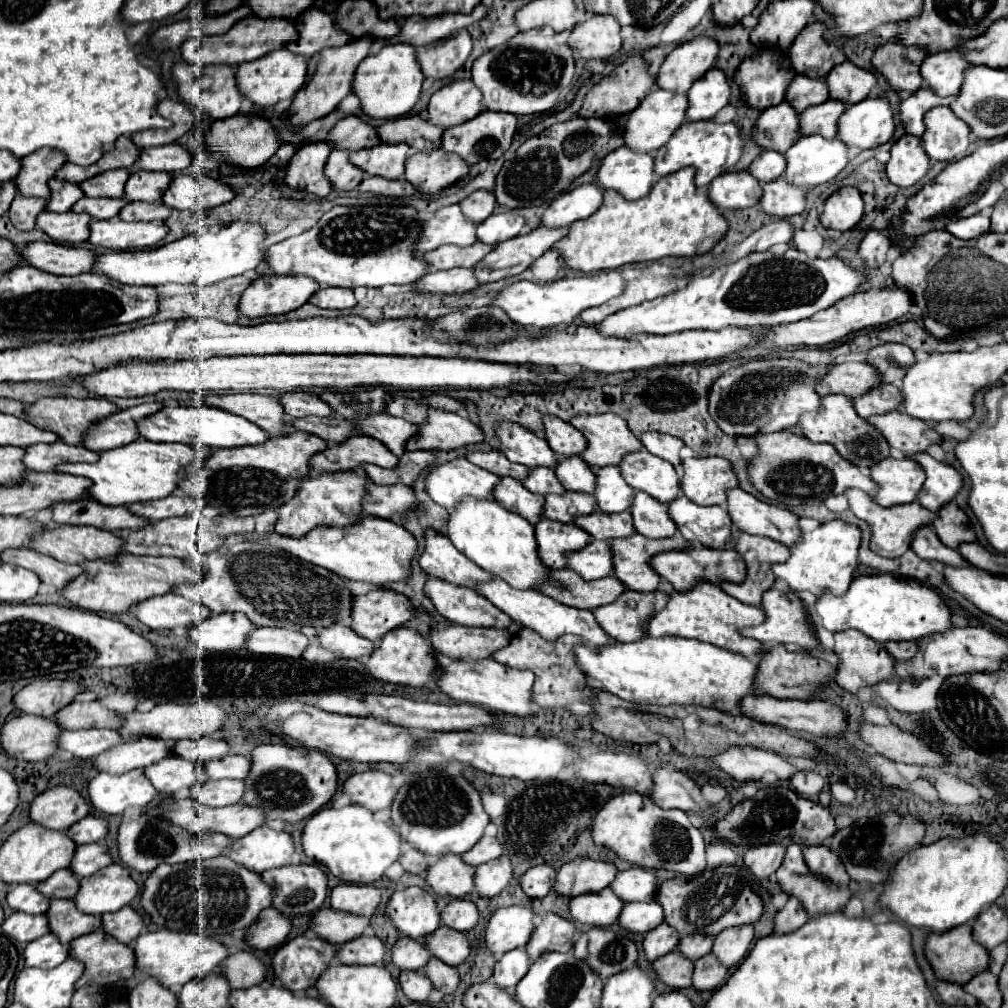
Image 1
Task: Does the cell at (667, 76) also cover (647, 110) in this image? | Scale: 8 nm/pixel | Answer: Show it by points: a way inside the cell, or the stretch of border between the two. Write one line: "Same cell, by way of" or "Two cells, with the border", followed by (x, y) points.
Two cells, with the border (657, 86), (661, 87), (662, 89), (667, 89), (668, 91), (673, 91), (674, 93), (679, 93), (682, 95), (687, 94)

